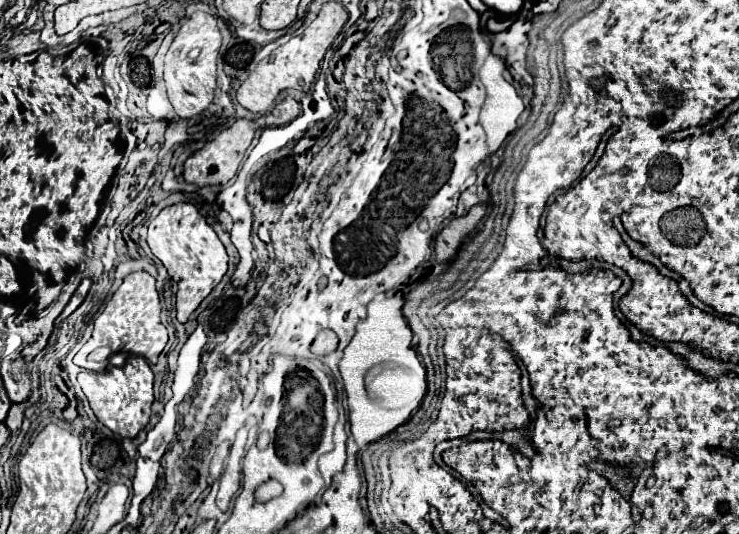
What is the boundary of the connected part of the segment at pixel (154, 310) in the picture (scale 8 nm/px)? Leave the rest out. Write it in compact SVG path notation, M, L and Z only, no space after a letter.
M145 271L129 273L119 285L119 289L113 293L113 297L105 303L101 315L95 319L93 335L89 343L85 343L81 351L75 355L75 363L87 371L101 371L99 369L101 363L89 359L89 355L97 347L109 347L113 353L135 353L145 357L149 363L157 363L157 357L167 343L167 329L161 323L159 315L161 315L161 301L155 289L155 279Z

